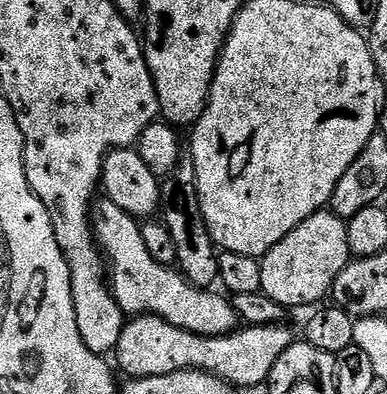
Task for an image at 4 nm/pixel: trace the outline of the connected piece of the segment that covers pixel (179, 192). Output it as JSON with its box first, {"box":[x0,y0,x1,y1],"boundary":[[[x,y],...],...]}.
{"box":[160,153,218,289],"boundary":[[[181,153],[174,172],[163,179],[160,187],[162,221],[173,237],[177,267],[185,278],[200,289],[211,289],[218,281],[218,248],[212,239],[198,196],[196,165],[191,153]]]}

